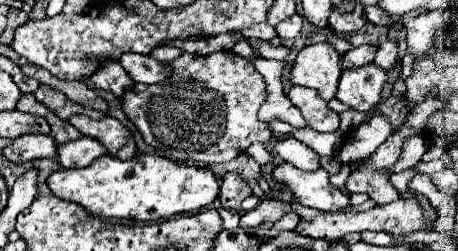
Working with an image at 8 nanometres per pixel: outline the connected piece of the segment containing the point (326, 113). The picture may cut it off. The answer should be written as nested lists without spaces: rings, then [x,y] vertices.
[[[293,86],[287,98],[301,110],[305,124],[317,132],[339,130],[339,114],[327,106],[327,100],[319,100],[319,92],[311,88]]]

